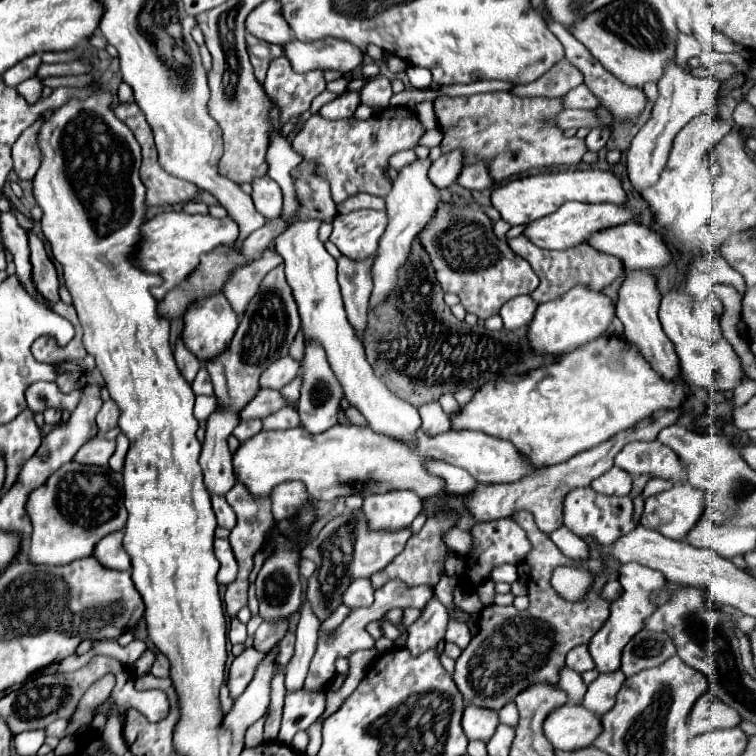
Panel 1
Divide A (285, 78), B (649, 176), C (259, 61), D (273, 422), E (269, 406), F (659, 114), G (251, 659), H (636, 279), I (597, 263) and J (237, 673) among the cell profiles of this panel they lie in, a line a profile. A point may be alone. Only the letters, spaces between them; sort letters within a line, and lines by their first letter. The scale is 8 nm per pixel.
A
B F
C
D
E
G J
H
I

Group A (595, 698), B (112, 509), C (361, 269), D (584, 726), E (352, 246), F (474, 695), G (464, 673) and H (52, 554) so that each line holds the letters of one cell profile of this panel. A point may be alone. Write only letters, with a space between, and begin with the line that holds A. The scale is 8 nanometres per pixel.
A
B H
C
D
E
F G

